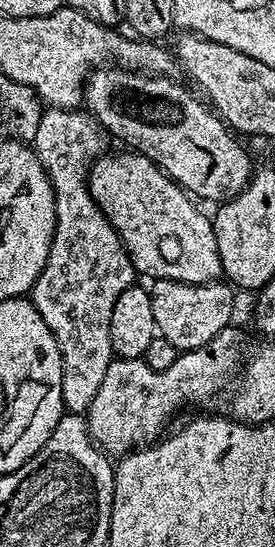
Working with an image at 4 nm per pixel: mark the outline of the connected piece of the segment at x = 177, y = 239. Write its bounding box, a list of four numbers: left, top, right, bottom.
[88,151,221,285]

